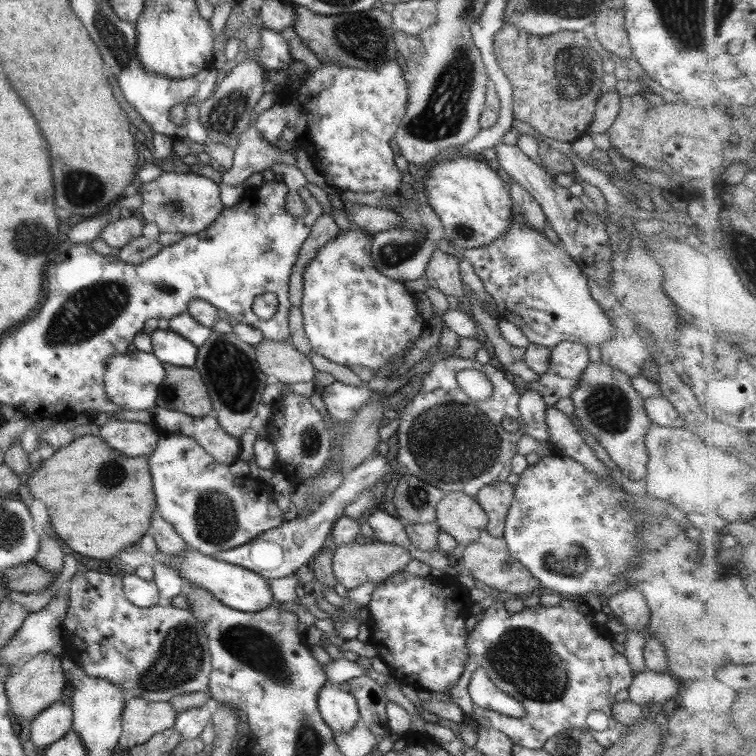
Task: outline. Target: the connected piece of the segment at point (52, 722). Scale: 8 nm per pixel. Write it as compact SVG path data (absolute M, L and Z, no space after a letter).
M61 700L54 702L32 720L31 739L37 748L49 747L73 726L73 710Z

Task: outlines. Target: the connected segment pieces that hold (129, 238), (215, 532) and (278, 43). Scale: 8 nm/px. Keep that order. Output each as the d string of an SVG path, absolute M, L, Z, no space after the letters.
M124 214L121 218L109 222L104 230L100 231L98 238L112 249L122 249L128 243L143 237L142 229L145 223L142 219Z
M160 435L148 464L157 510L162 519L176 529L189 548L206 556L212 557L217 552L246 544L270 528L278 527L284 521L284 514L277 506L269 484L250 476L236 478L230 473L228 465L220 464L218 460L209 456L192 438L183 435Z
M262 29L260 36L260 48L256 52L260 60L258 62L263 64L265 69L286 69L295 61L290 53L290 44L282 38L280 33Z

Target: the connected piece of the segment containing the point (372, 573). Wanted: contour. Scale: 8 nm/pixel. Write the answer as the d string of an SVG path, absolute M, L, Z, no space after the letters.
M360 536L352 544L337 547L332 559L333 572L336 581L350 591L368 582L376 585L393 574L400 573L412 559L411 552L403 546L386 544L380 540Z

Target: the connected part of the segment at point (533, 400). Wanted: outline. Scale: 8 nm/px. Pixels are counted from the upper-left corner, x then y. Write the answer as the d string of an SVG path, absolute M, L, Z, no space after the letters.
M527 390L518 402L518 411L526 427L526 433L538 443L549 445L549 432L546 422L547 404L539 392Z

